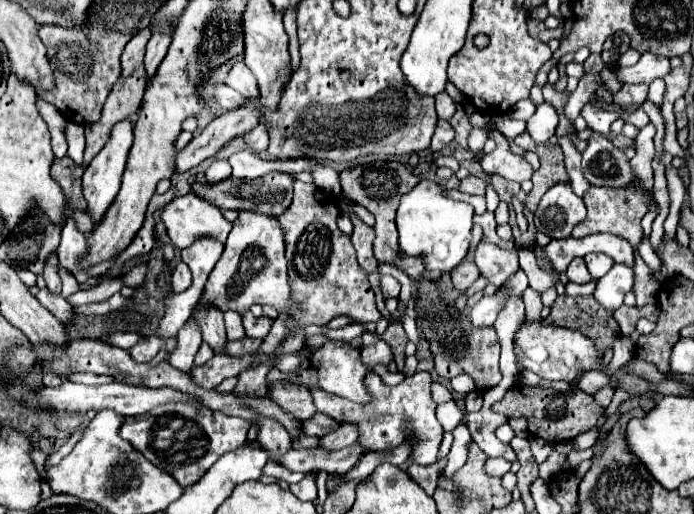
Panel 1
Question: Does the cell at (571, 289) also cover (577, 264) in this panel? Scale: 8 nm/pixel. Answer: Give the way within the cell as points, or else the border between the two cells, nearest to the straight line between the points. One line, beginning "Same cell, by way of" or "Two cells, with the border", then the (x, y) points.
Two cells, with the border (570, 282), (586, 284), (589, 283), (593, 278)

